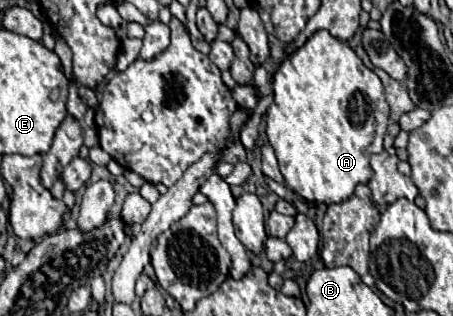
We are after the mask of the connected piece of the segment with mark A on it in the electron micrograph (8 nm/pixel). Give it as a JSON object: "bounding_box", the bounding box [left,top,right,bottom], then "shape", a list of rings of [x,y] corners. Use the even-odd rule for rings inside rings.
{"bounding_box":[267,31,389,205],"shape":[[[317,31],[309,37],[301,49],[281,61],[273,75],[273,103],[267,109],[267,139],[275,149],[285,185],[305,201],[333,205],[347,201],[359,183],[369,183],[373,177],[369,157],[383,151],[387,123],[389,105],[381,79],[361,63],[347,43],[331,37],[327,31]]]}

